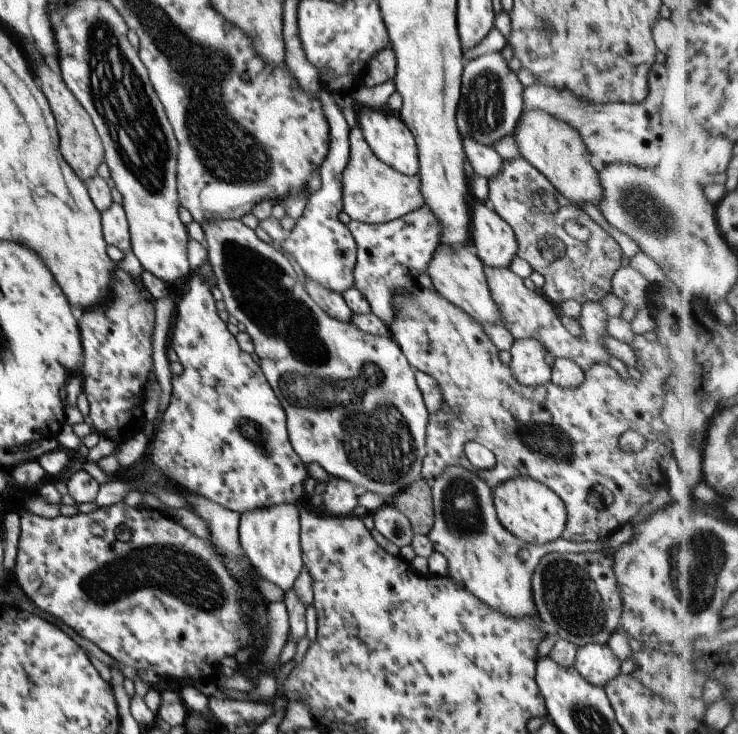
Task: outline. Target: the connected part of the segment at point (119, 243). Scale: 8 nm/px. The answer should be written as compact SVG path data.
M112 203L110 208L101 212L103 235L108 244L117 246L123 254L131 248L128 219L124 207L119 203Z

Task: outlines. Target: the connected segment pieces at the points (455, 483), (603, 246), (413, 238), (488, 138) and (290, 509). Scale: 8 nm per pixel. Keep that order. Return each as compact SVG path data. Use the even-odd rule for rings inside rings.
M460 465L447 466L430 484L435 513L433 527L428 536L432 541L434 550L446 557L449 564L448 576L459 582L460 586L476 595L482 602L489 604L505 615L512 615L516 618L537 615L532 596L531 580L536 565L545 554L551 552L604 552L607 550L603 539L598 539L596 542L572 542L560 537L543 545L525 543L509 533L498 520L493 503L493 491L488 483L474 471L466 470Z
M520 156L504 162L503 167L487 179L488 198L492 208L512 228L517 238L517 255L530 264L534 271L542 274L545 280L544 294L554 302L576 301L581 305L600 302L611 294L614 273L622 266L622 249L612 236L604 231L586 212L569 201L528 159Z
M428 205L385 223L363 223L351 220L350 229L357 244L357 261L353 275L354 287L359 288L370 303L371 311L383 320L387 326L394 316L392 306L393 294L406 289L418 288L418 275L423 273L441 244L441 227L439 218Z
M500 52L482 55L477 59L465 61L461 74L461 97L457 106L456 122L462 138L470 137L479 143L493 147L494 142L503 136L510 135L522 116L524 108L522 83L518 80L517 72L509 67L506 58Z
M294 503L249 510L239 520L239 541L250 559L254 572L269 583L278 585L285 594L295 586L303 567L300 515Z

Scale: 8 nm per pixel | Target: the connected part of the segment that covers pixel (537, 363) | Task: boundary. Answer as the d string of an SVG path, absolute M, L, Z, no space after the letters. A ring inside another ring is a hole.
M537 338L514 339L509 351L512 355L512 362L509 364L511 373L518 382L526 386L536 386L551 380L551 372L556 358Z

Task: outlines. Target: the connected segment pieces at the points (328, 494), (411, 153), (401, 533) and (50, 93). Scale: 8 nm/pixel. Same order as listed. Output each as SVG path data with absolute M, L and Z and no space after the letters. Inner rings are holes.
M330 477L323 493L324 509L332 516L348 516L350 512L358 508L359 492L349 480Z
M363 107L358 112L357 124L360 125L372 152L382 162L393 166L396 170L408 176L419 174L419 158L415 136L397 113L388 108Z
M392 504L382 505L373 515L375 528L392 544L402 548L411 544L415 532L411 522Z
M38 63L34 66L36 76L42 82L42 92L50 102L50 108L54 112L54 118L58 124L58 132L60 132L60 152L64 156L64 160L70 164L70 168L82 178L88 180L97 174L98 166L104 158L104 147L102 139L90 118L86 109L78 102L71 90L65 85L65 80L61 77L60 71L57 67L45 63Z

